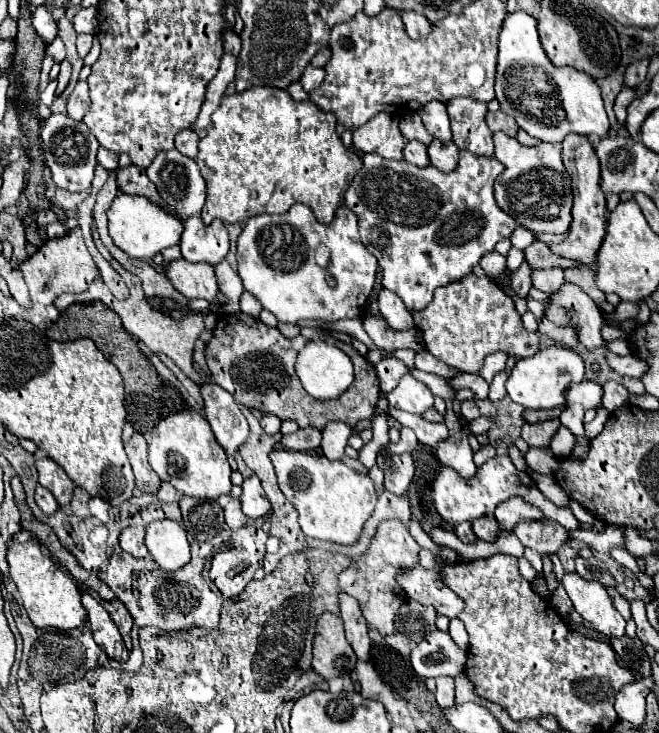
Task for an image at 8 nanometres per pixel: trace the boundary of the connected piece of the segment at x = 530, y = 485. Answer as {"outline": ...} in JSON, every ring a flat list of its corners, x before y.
{"outline":[[509,456,491,458,487,464,483,464,479,468,479,472,473,478,463,478,449,466,441,468,439,474,435,476,435,482,431,484,431,496,433,496,433,504,439,512,439,516,443,520,447,520,449,524,459,524,459,522,467,522,473,518,481,518,485,514,491,514,497,508,497,504,501,504,513,496,519,496,525,502,529,502,531,506,537,506,545,514,547,520,555,520,567,530,579,528,579,520,573,516,573,512,569,508,557,508,555,504,547,502,547,498,543,498,543,494,539,492,539,488,531,480,531,476,527,472,519,472,513,466]]}

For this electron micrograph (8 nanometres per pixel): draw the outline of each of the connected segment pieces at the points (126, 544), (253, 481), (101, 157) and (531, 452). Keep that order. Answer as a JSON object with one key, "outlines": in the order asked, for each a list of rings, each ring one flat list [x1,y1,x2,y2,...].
{"outlines":[[[129,526,129,528,125,528,121,532,119,544,133,558,145,558,149,550,147,550,143,538,145,538,145,528,141,528,141,526]],[[255,474,243,482,241,506,243,506,245,516,251,518,251,520,261,518,261,516,267,516,273,510,271,508,271,502,265,498,265,492,261,488,261,482,259,482,259,478]],[[99,148,97,152,97,162,105,168,105,170,117,170,117,160,119,160,119,154,117,152,111,152,107,148]],[[529,448,525,454,525,460,529,464,531,470,543,472,547,476,553,476,553,472,557,470,557,458,555,454,547,448,547,450,539,450,539,448]]]}

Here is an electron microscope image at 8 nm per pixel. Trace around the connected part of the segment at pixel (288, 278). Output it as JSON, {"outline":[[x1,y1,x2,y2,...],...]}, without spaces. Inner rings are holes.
{"outline":[[295,204,285,214,263,214,249,218,237,240,237,262,237,272,245,290,255,294,263,308,273,312,277,320,287,324,295,324,297,320,335,322,343,318,359,318,365,310,365,302,373,290,377,274,377,260,361,244,357,218,347,206,337,210,331,224,319,224,313,212,303,204]]}

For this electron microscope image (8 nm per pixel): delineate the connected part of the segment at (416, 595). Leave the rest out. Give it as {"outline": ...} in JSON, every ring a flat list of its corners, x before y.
{"outline":[[413,566,411,570,399,570,395,578,399,586,403,586,403,592,407,594,407,598,433,606,437,614,455,618,465,606,463,600,459,600,453,590,443,586,441,576,435,570]]}

